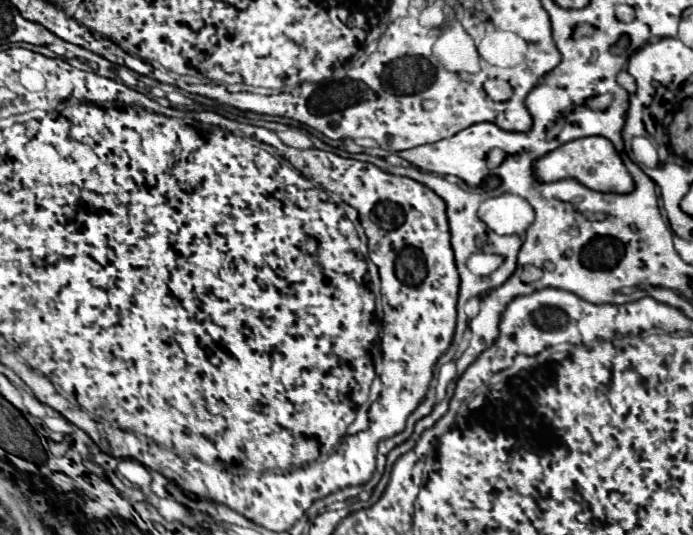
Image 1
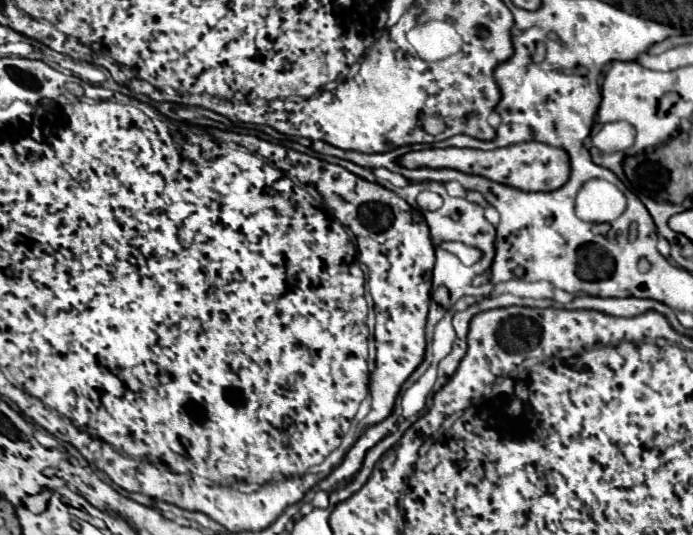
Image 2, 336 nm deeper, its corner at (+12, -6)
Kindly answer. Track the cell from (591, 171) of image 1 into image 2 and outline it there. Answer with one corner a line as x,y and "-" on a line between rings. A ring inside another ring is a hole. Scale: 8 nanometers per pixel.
522,142
506,148
496,148
490,152
472,150
472,148
428,148
420,152
408,152
400,158
400,164
406,168
452,168
466,174
478,174
492,182
506,184
524,192
552,192
562,188
570,178
570,156
562,148
554,148
542,142

